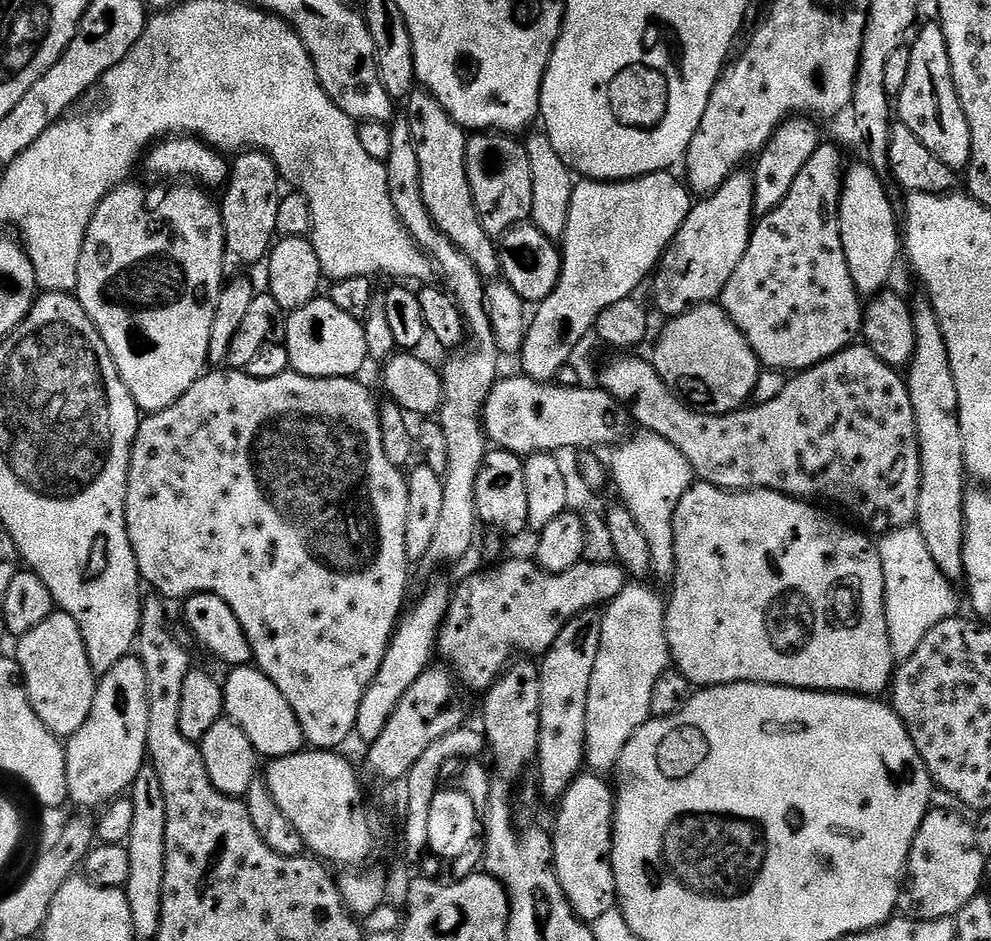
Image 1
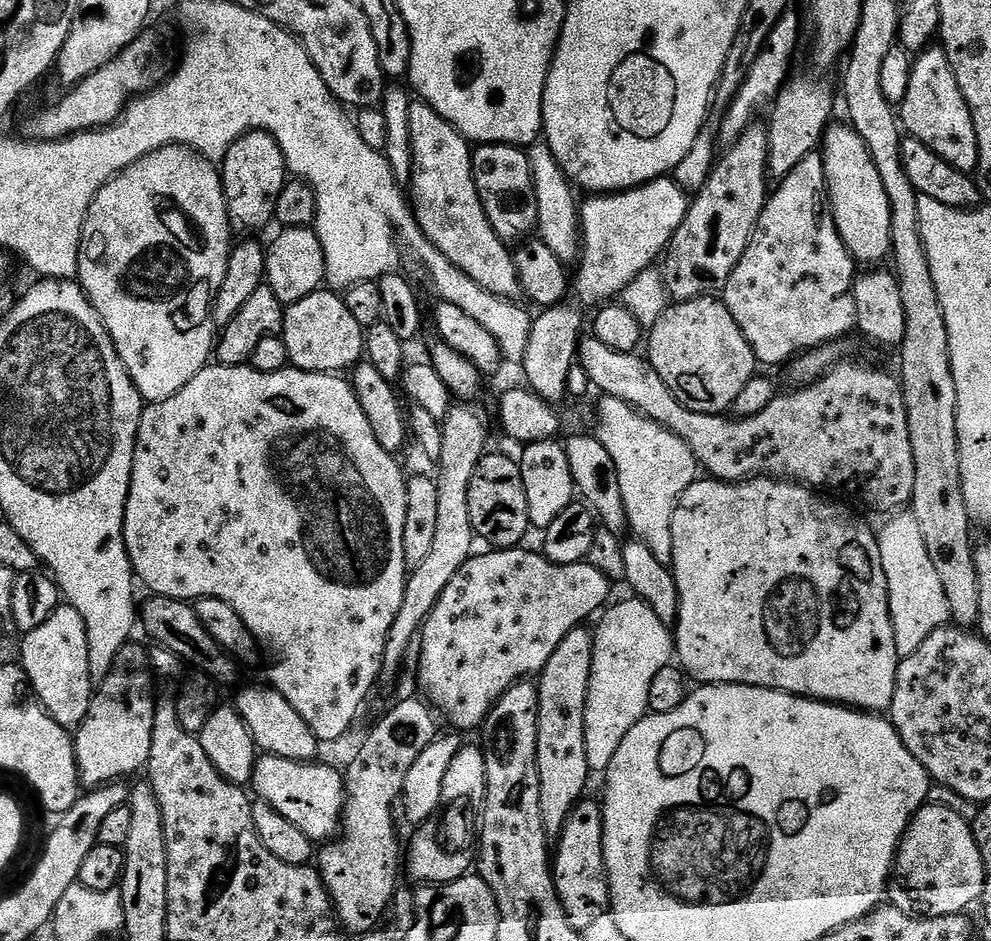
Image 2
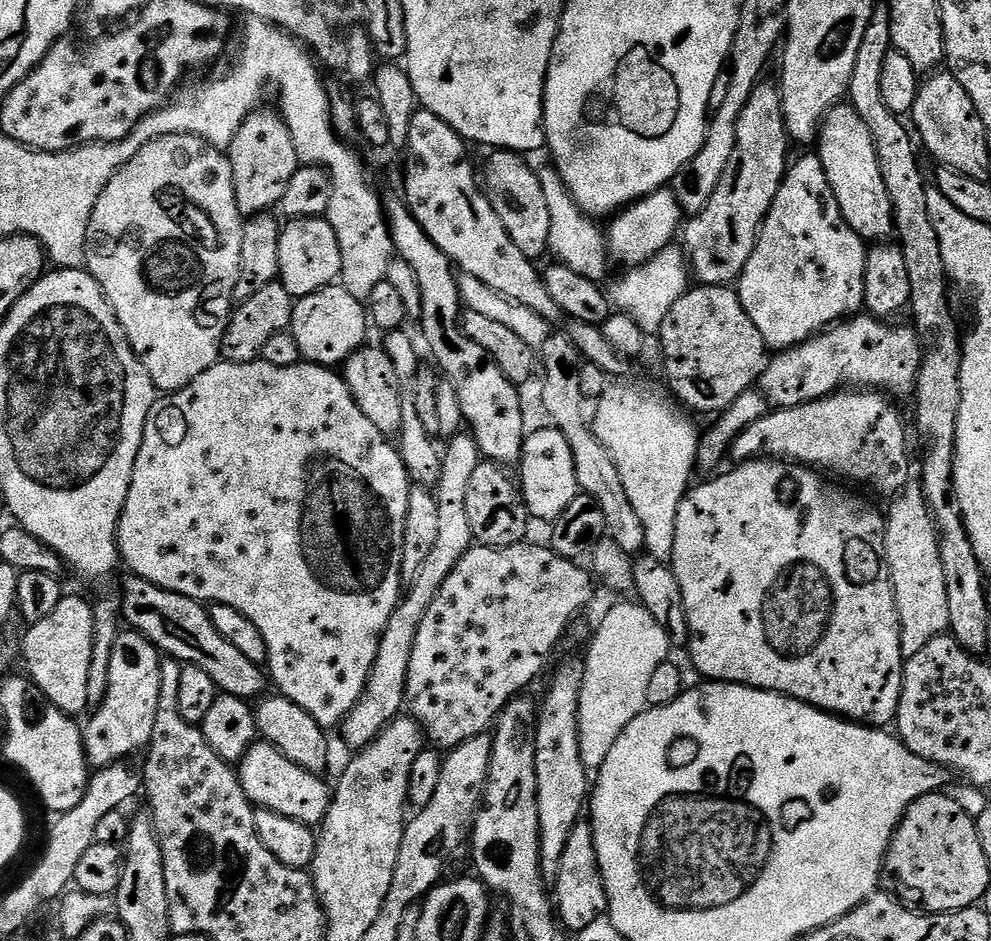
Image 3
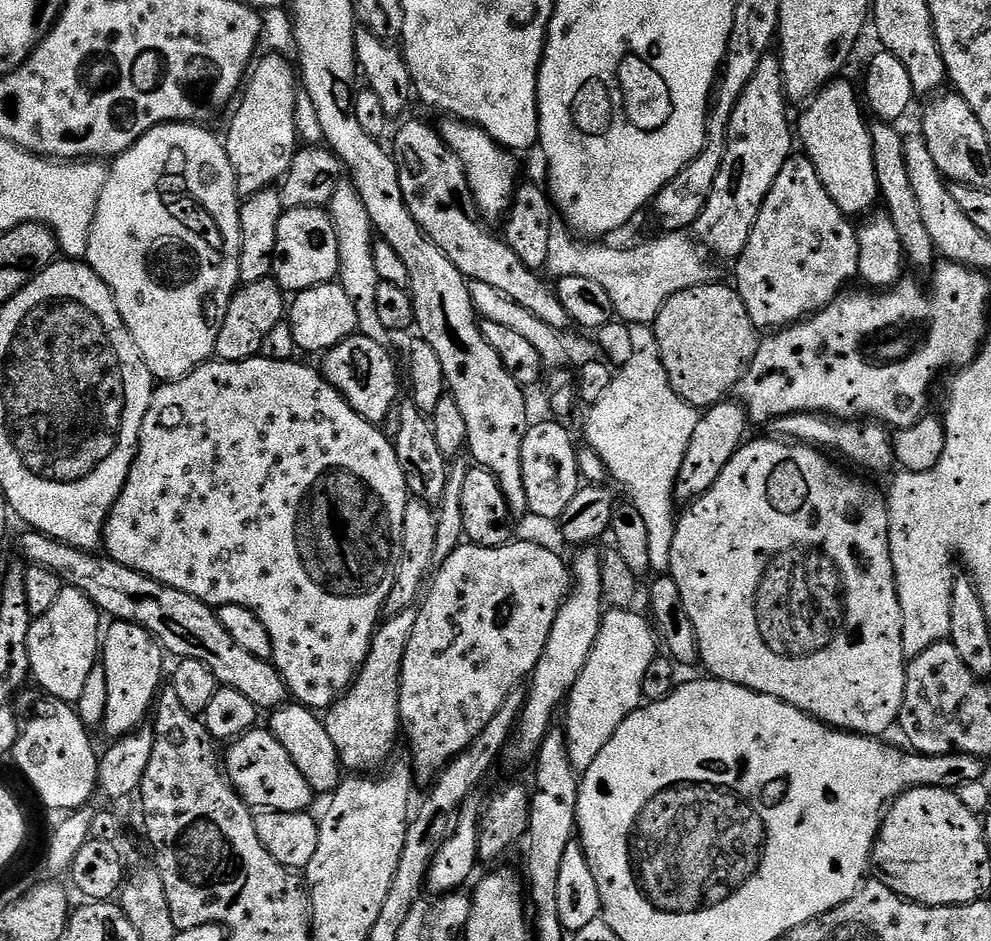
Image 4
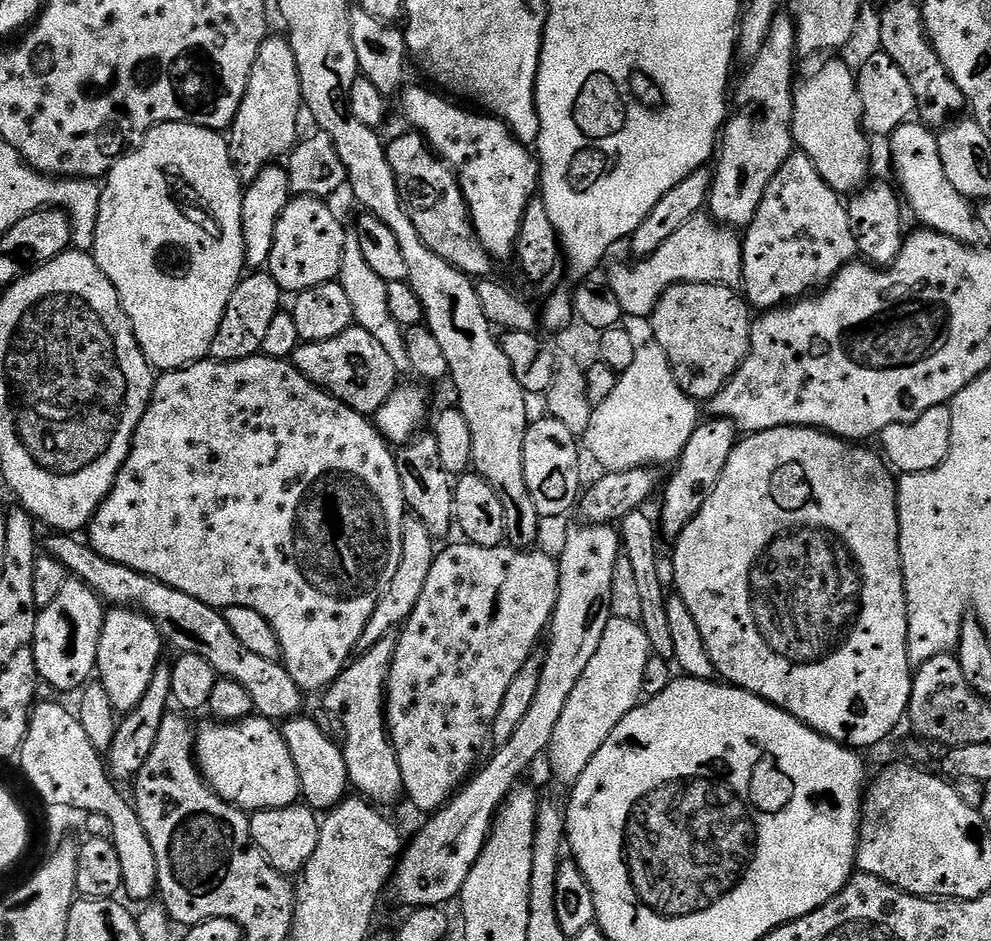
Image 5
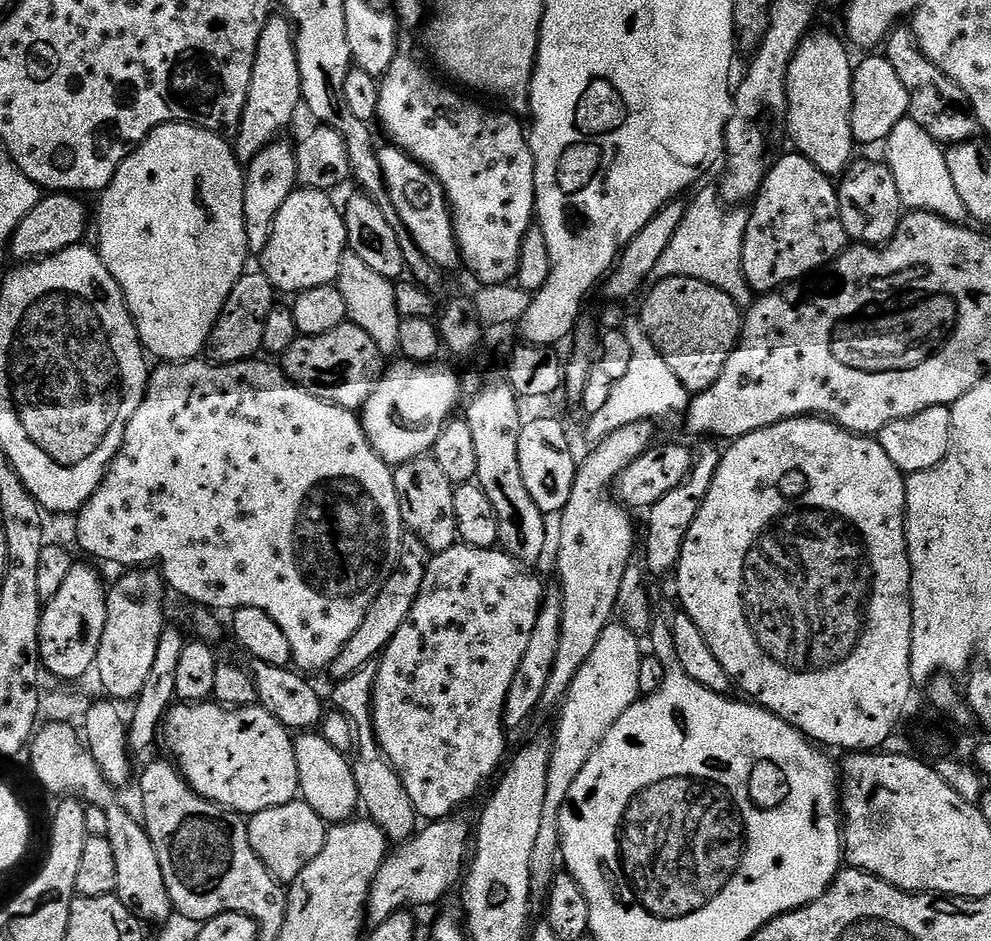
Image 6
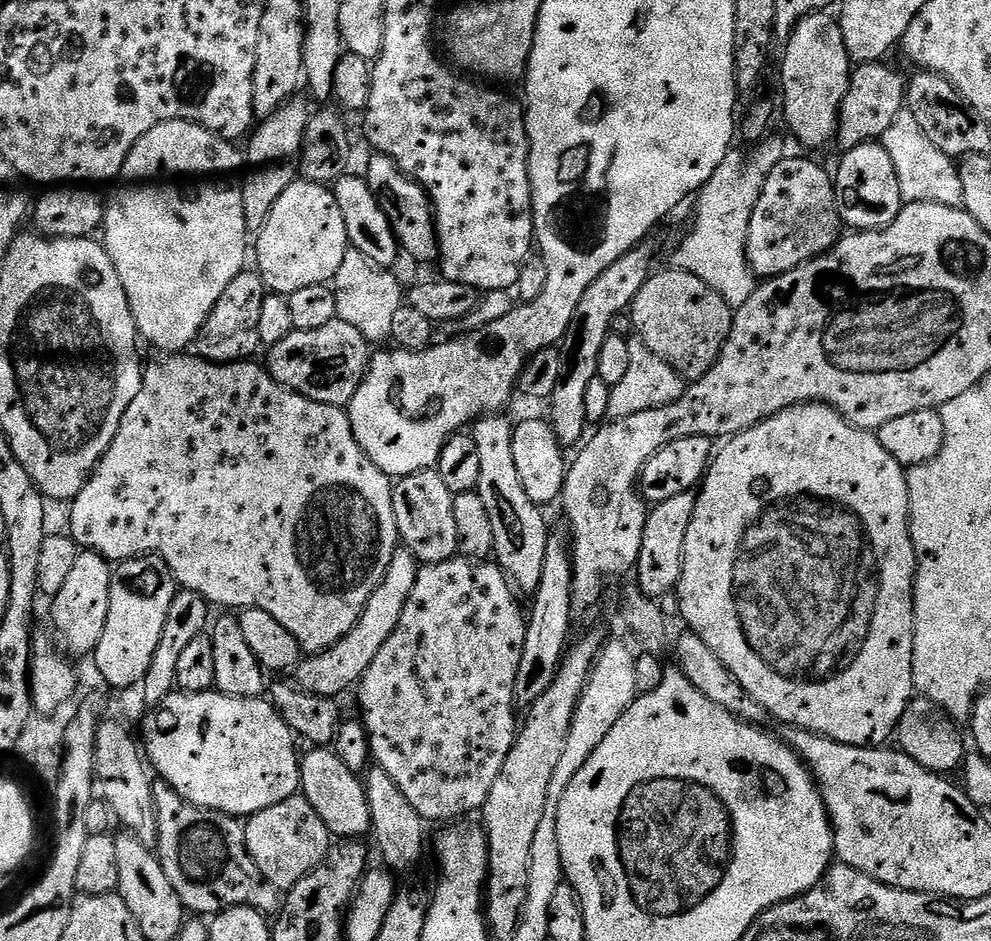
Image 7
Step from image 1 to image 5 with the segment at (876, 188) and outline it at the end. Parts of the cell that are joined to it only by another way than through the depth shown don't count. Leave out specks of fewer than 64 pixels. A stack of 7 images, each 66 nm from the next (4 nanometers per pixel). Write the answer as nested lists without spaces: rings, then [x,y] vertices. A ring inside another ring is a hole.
[[[832,58],[813,76],[795,85],[792,97],[792,138],[795,147],[814,162],[814,170],[835,192],[855,194],[864,187],[868,176],[869,133],[864,130],[864,103],[855,71],[842,61]],[[829,63],[829,64],[828,64]],[[801,83],[801,84],[800,84]],[[868,176],[868,177],[867,177]],[[848,192],[848,193],[847,193]]]

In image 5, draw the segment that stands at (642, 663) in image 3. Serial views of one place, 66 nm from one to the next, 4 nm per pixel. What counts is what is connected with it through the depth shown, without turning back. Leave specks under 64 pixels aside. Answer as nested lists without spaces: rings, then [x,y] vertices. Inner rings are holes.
[[[613,616],[610,622],[606,622],[602,643],[598,645],[594,658],[590,658],[582,678],[578,678],[578,686],[574,686],[570,693],[562,709],[562,718],[558,718],[558,726],[554,726],[554,738],[546,753],[553,774],[565,780],[565,785],[576,783],[590,758],[602,750],[602,742],[614,734],[614,726],[618,726],[618,722],[641,703],[644,696],[642,674],[646,674],[646,662],[654,655],[654,648],[648,640],[651,640],[649,632],[635,620]]]

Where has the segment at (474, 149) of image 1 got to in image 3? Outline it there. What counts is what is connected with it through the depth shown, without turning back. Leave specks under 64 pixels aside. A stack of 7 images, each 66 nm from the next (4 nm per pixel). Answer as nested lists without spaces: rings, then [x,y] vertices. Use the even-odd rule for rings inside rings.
[[[496,150],[489,156],[492,157],[489,158],[484,172],[482,168],[482,184],[486,189],[488,200],[492,203],[492,208],[498,214],[500,221],[506,226],[506,234],[510,234],[510,242],[514,242],[514,246],[518,246],[518,250],[522,250],[522,254],[526,254],[528,260],[539,261],[539,256],[548,252],[548,243],[550,242],[550,210],[542,191],[540,173],[535,167],[532,169],[524,161],[527,159],[519,152]]]

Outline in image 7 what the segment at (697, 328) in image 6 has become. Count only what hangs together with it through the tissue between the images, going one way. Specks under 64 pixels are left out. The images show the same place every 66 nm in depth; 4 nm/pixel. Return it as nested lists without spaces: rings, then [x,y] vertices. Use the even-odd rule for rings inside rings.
[[[679,270],[653,271],[632,299],[630,315],[639,343],[675,368],[685,381],[701,380],[718,362],[732,333],[734,309],[702,278]]]

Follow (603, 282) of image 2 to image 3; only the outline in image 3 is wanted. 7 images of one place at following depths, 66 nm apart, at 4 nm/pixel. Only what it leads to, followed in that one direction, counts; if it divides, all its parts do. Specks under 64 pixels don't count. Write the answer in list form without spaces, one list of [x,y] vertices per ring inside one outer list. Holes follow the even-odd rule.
[[[668,190],[651,192],[615,213],[610,220],[612,225],[606,228],[606,243],[611,259],[621,260],[624,266],[644,264],[663,248],[669,247],[675,241],[672,240],[675,236],[677,239],[682,224],[680,216],[682,217],[682,209]]]

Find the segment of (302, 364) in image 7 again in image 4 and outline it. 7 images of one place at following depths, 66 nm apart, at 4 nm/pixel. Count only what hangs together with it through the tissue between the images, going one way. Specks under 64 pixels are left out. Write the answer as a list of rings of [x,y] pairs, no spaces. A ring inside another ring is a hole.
[[[359,334],[343,340],[338,346],[323,353],[321,364],[318,364],[319,371],[346,398],[356,413],[366,418],[371,424],[383,425],[383,420],[388,415],[393,415],[397,407],[396,400],[396,364],[392,361],[389,349],[383,344],[374,342],[374,338],[366,338]]]

